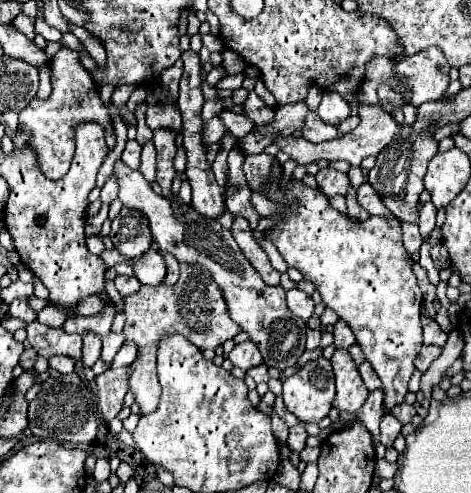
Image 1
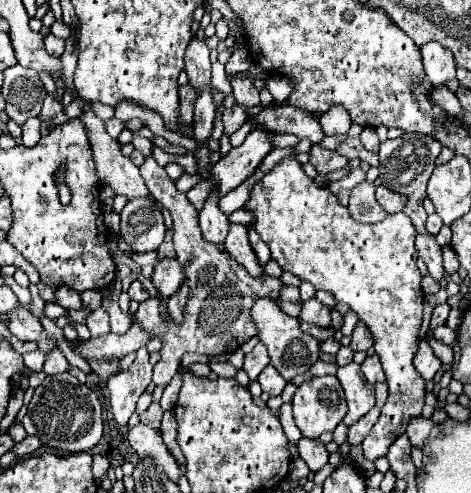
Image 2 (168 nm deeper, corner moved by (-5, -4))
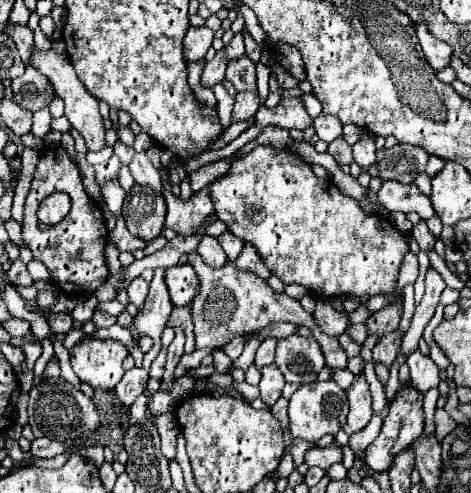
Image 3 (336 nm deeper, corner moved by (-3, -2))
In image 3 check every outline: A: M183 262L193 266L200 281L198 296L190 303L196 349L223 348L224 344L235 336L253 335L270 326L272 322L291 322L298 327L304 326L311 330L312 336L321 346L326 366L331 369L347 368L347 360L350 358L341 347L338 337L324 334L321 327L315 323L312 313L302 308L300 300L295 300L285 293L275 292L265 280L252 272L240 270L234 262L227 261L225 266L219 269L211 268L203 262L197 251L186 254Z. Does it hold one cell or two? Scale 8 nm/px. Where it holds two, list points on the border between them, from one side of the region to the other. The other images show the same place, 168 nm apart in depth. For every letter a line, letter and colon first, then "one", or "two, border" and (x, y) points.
A: one

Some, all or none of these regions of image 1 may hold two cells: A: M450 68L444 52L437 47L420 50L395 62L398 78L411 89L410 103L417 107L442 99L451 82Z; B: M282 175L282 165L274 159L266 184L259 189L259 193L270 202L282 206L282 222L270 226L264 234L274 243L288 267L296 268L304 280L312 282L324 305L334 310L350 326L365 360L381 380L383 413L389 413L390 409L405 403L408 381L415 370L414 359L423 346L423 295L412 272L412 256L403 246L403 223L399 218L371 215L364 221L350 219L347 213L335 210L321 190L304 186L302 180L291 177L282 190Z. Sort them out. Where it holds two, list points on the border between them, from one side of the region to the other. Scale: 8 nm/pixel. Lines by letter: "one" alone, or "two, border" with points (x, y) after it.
A: one
B: one

